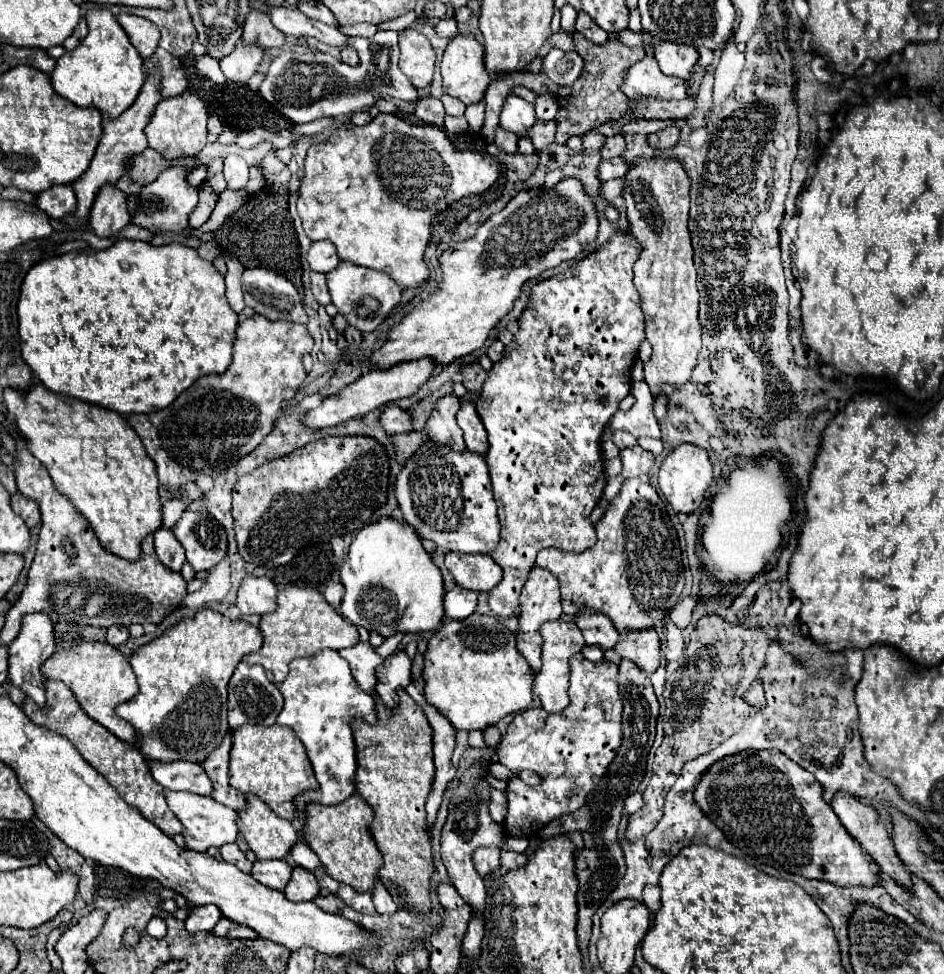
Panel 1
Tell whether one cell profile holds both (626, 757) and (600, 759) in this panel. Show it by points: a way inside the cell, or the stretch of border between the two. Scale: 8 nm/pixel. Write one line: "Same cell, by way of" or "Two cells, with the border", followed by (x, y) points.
Two cells, with the border (578, 809), (585, 805), (586, 797), (589, 796), (590, 791), (605, 776), (610, 763), (614, 760), (622, 744), (622, 703)

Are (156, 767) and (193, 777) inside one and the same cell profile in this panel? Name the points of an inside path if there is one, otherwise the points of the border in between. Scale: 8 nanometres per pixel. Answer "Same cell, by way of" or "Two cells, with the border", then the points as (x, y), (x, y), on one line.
Same cell, by way of (188, 774)

